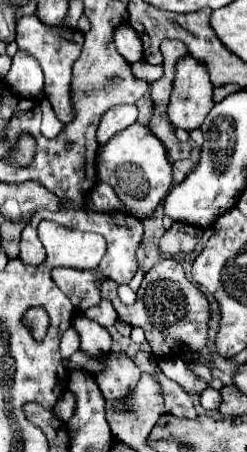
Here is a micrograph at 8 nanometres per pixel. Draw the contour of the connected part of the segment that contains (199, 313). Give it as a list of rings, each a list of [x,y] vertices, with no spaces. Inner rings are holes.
[[[166,259],[162,263],[156,263],[146,273],[134,305],[124,305],[118,299],[114,281],[106,281],[102,285],[100,293],[102,293],[102,299],[106,299],[106,297],[110,299],[120,321],[124,321],[132,327],[144,329],[154,357],[170,357],[170,355],[178,357],[184,347],[200,351],[208,341],[210,303],[208,303],[206,295],[186,279],[186,273],[178,261]]]

